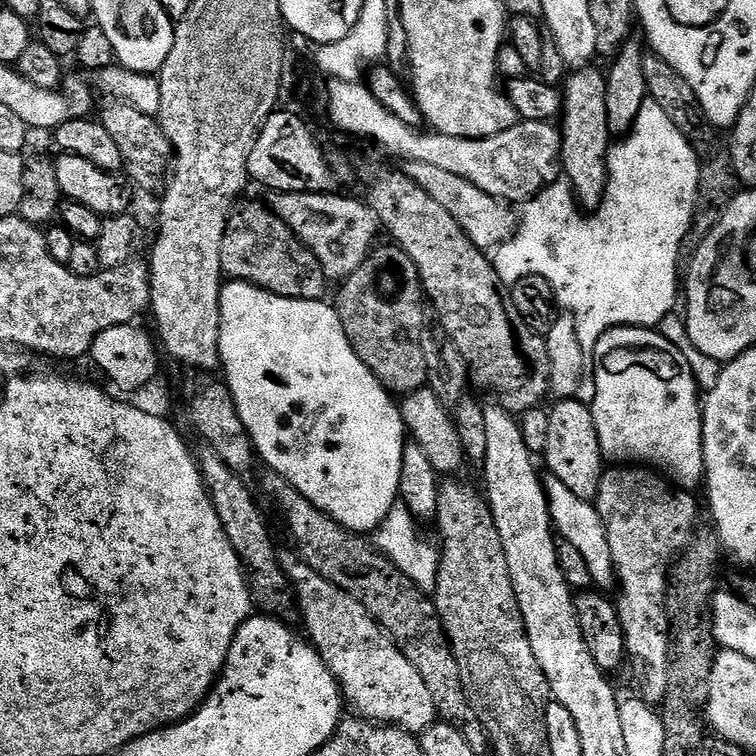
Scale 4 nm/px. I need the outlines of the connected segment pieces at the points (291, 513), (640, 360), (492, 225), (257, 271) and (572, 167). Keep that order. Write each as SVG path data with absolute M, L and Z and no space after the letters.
M271 470L265 471L260 480L260 488L276 503L292 540L296 543L295 551L299 559L309 564L317 574L326 578L334 586L338 586L350 598L362 602L369 614L379 622L384 633L389 636L410 658L414 670L422 674L422 682L426 682L426 690L430 690L430 698L434 698L437 717L445 724L452 724L470 742L477 754L484 754L490 748L488 733L485 732L478 714L468 704L462 686L462 678L458 674L458 662L444 635L444 625L436 612L435 603L428 600L425 593L394 562L390 562L384 553L376 549L375 543L368 544L363 535L344 528L334 518L330 518L322 510L318 510L284 476Z
M612 328L603 332L598 338L596 349L590 361L590 371L596 381L596 393L592 403L594 426L598 430L600 455L605 461L615 462L620 466L647 466L657 473L663 474L675 487L681 490L696 490L704 480L704 426L702 423L702 396L696 386L696 379L688 365L688 356L680 353L676 344L671 344L656 328Z
M412 162L407 167L406 175L409 179L422 190L426 190L426 194L430 194L430 198L434 198L434 202L438 202L438 206L442 206L442 210L446 210L450 218L454 218L454 222L462 228L470 238L470 242L474 242L474 246L485 250L495 250L513 235L514 212L508 209L511 207L507 203L479 192L474 185L466 183L462 178L445 176L444 172L438 170L436 166Z
M248 204L238 208L224 221L224 237L220 243L221 273L229 281L241 280L243 284L253 284L282 298L323 301L330 281L312 251L273 215L269 207Z
M596 66L575 69L562 85L564 104L558 120L559 167L580 196L599 197L608 182L610 133L606 122L606 76Z

